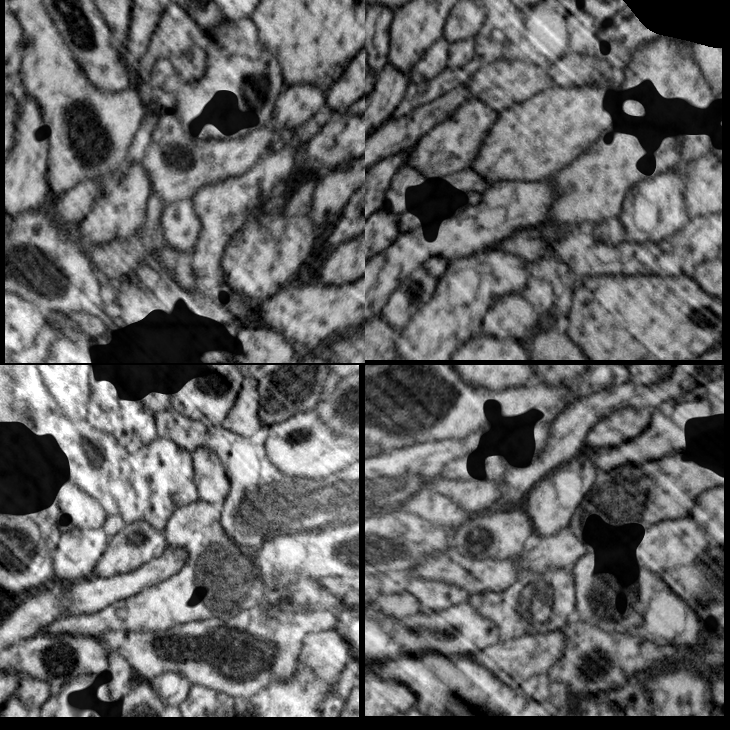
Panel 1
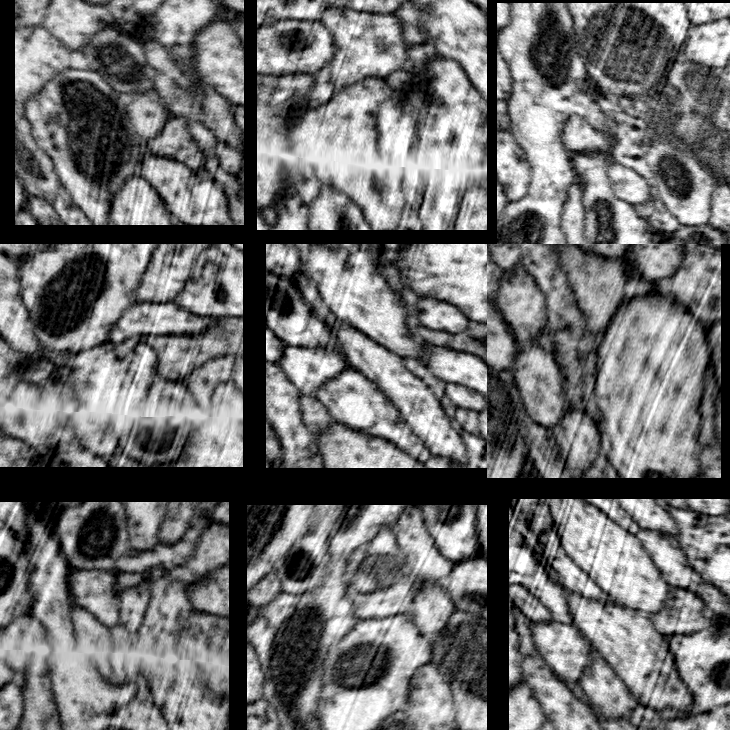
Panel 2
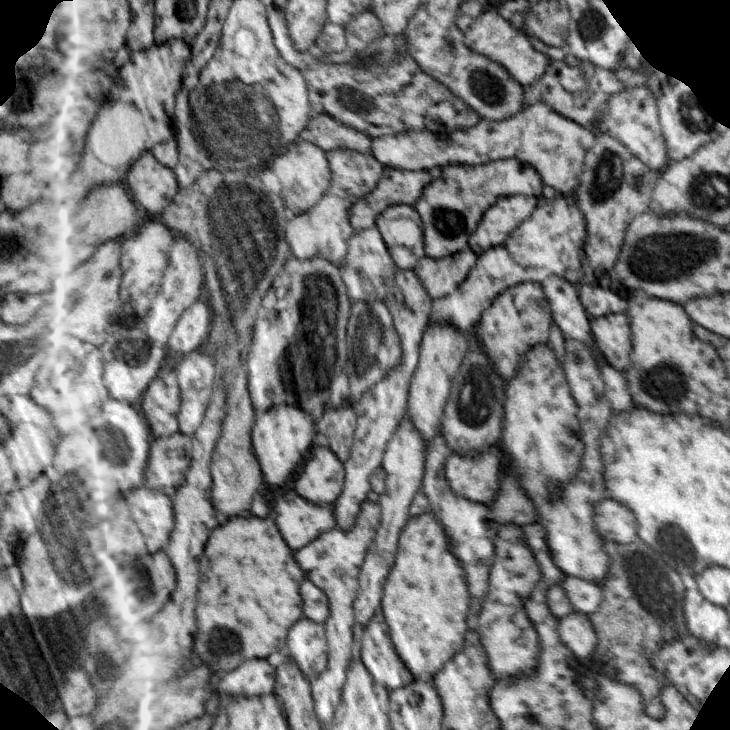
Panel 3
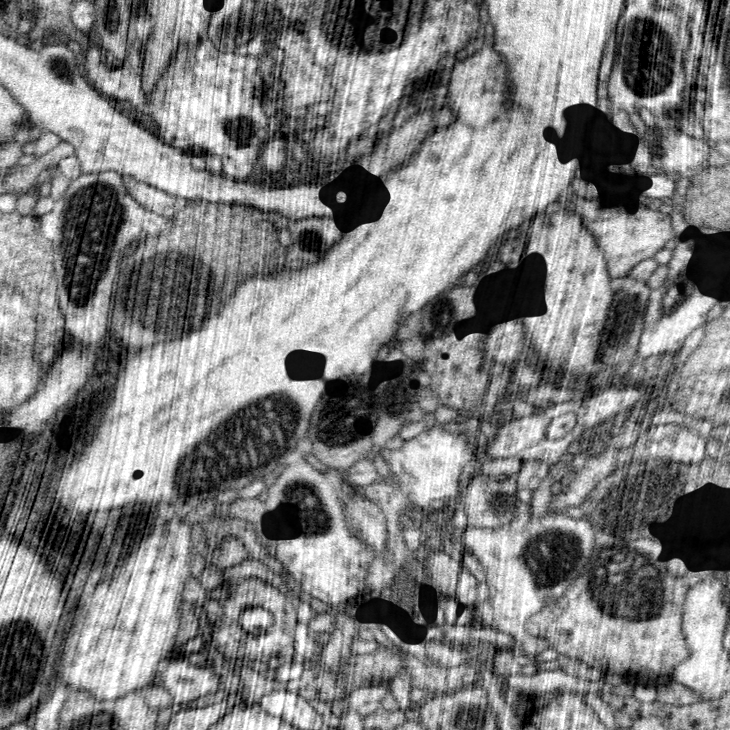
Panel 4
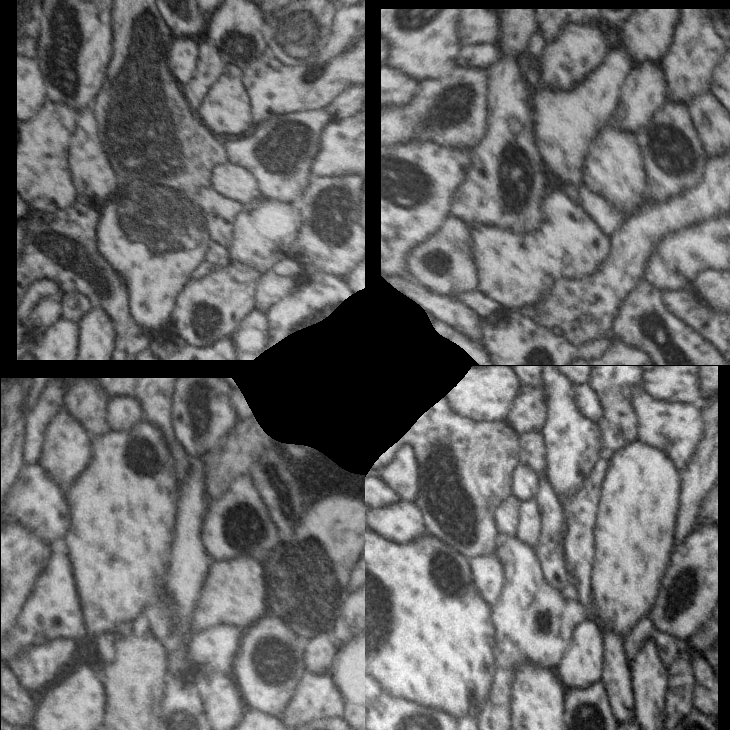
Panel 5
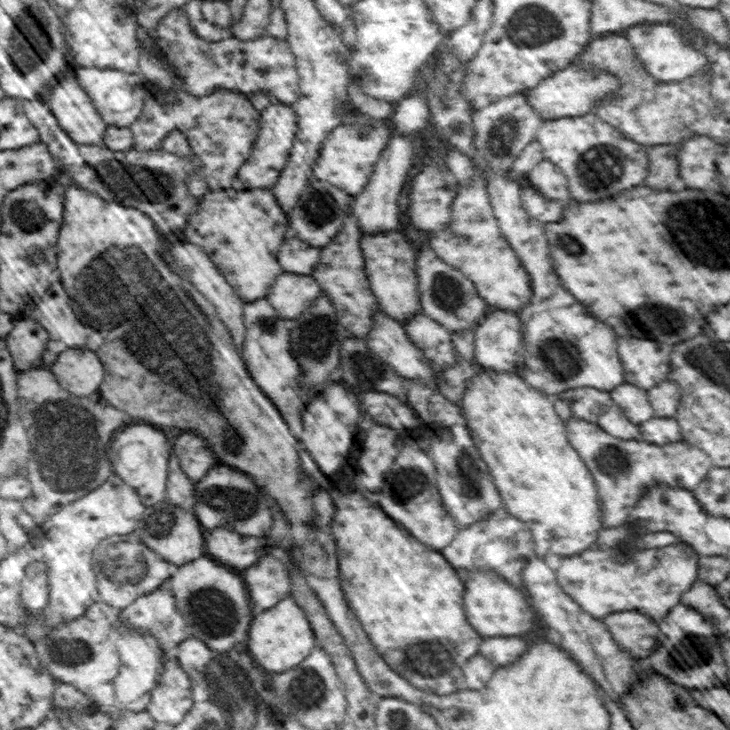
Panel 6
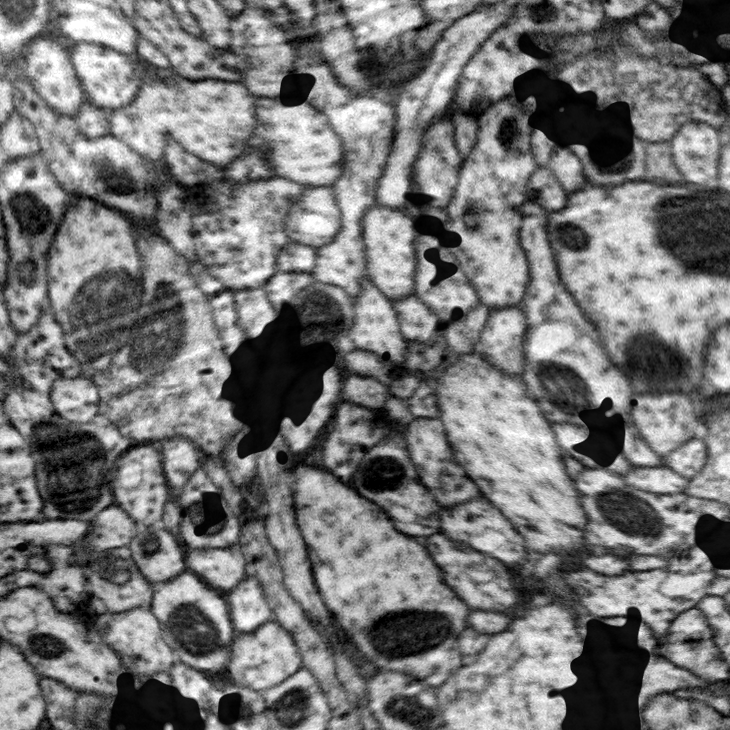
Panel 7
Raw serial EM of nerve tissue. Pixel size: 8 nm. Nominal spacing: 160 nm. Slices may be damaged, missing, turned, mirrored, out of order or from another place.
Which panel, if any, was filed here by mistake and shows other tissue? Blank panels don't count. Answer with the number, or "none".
4

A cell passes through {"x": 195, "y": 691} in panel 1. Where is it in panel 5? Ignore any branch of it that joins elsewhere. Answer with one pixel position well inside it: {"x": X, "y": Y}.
{"x": 271, "y": 287}

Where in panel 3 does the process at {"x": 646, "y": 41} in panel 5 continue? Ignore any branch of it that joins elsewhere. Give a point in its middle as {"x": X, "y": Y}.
{"x": 439, "y": 359}

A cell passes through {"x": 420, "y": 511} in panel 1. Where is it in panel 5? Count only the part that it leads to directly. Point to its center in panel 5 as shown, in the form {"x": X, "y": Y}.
{"x": 181, "y": 58}

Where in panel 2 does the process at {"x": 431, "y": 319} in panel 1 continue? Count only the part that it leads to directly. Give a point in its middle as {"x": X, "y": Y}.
{"x": 194, "y": 197}

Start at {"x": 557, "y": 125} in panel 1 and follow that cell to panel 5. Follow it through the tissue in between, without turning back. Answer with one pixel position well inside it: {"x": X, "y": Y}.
{"x": 632, "y": 530}

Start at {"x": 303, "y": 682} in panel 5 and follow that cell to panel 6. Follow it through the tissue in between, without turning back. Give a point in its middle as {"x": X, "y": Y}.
{"x": 157, "y": 612}

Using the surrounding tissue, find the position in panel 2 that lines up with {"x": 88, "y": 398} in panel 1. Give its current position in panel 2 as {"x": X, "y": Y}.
{"x": 287, "y": 73}

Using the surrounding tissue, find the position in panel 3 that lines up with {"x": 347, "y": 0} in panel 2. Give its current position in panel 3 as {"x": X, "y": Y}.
{"x": 560, "y": 94}

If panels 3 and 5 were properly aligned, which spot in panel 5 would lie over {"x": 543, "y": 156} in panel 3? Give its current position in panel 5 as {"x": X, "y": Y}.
{"x": 580, "y": 234}

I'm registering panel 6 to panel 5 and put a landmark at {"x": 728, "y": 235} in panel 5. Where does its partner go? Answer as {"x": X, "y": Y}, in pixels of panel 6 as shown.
{"x": 260, "y": 184}

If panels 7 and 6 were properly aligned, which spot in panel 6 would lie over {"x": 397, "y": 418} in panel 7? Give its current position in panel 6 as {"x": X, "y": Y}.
{"x": 414, "y": 425}

